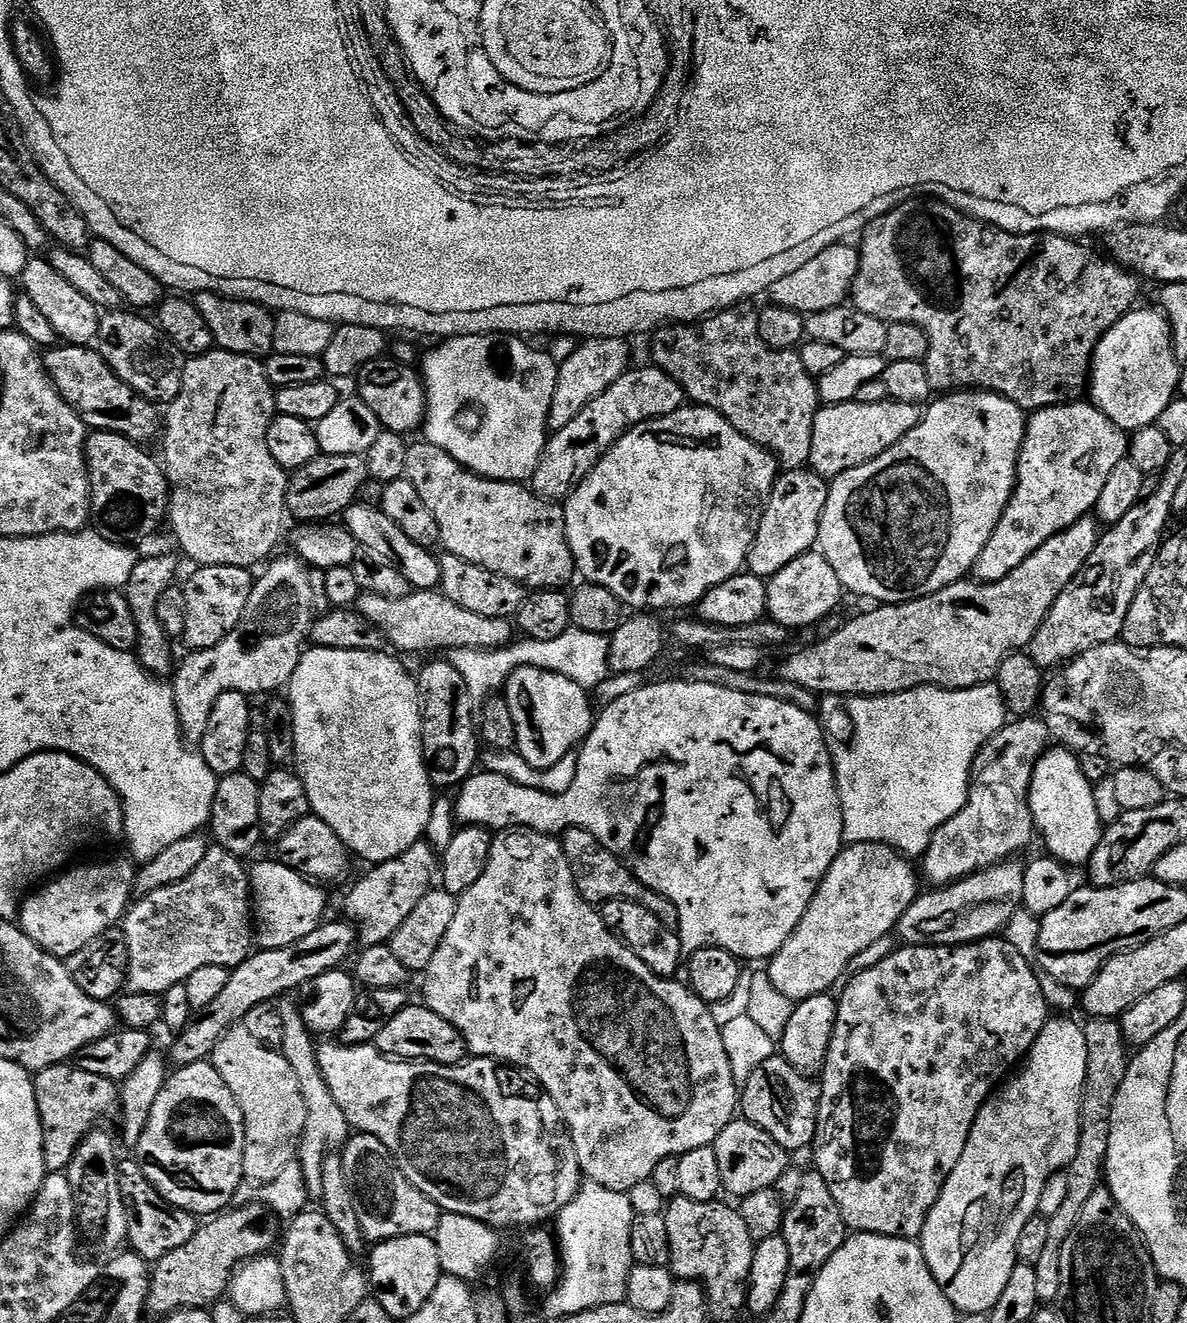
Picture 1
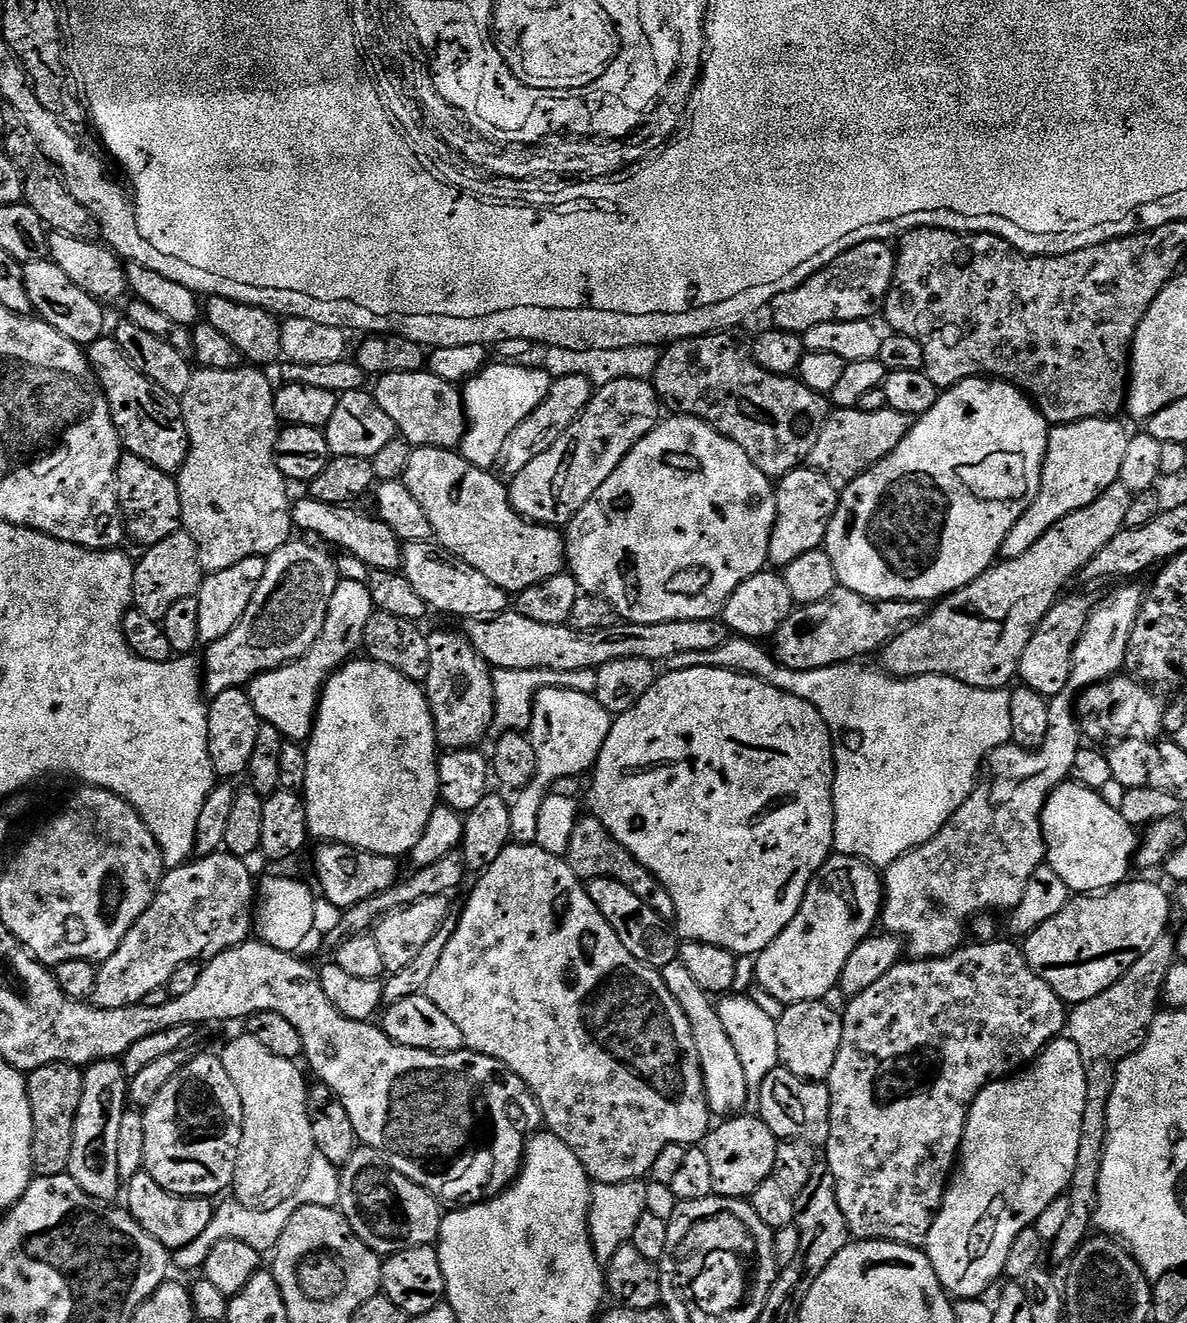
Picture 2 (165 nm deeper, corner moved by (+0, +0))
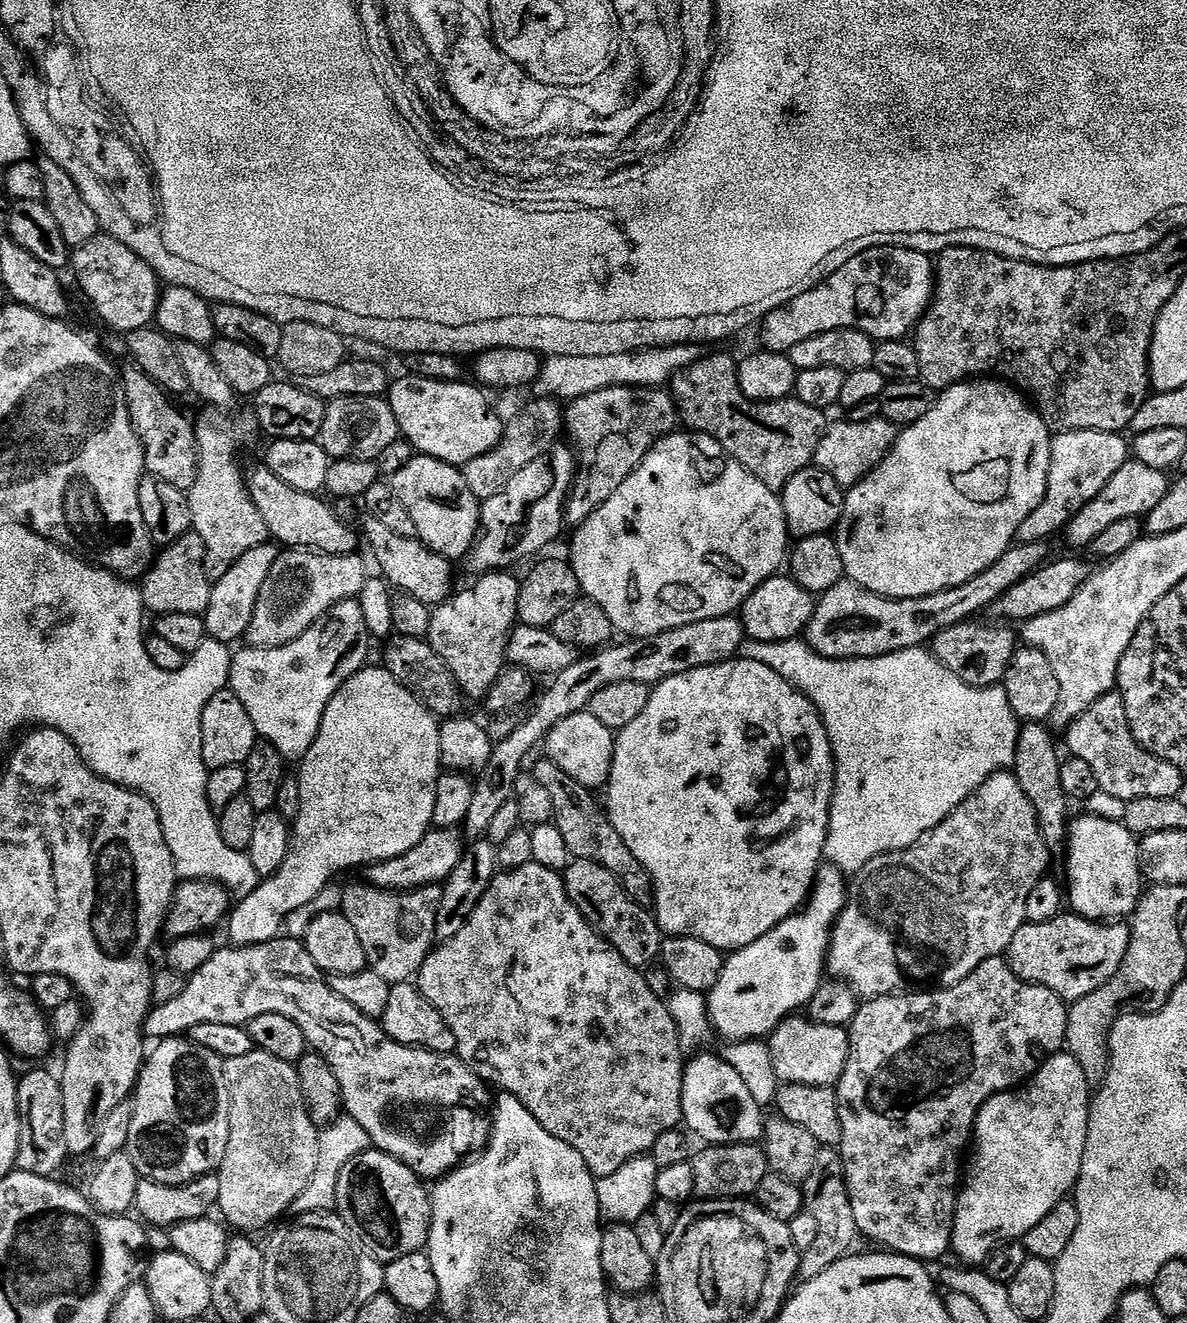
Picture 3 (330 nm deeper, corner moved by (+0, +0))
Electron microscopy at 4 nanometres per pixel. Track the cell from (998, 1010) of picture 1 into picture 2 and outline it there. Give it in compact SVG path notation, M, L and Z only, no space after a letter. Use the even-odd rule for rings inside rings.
M997 938L987 942L968 942L957 948L956 951L950 953L949 956L939 956L933 960L905 959L903 962L895 964L886 974L882 974L882 978L878 978L878 982L874 982L874 986L870 986L870 990L862 990L862 994L853 996L847 1001L847 1008L843 1013L844 1029L842 1030L842 1046L838 1046L838 1058L834 1058L834 1070L830 1070L826 1081L828 1089L830 1090L830 1138L826 1145L826 1151L828 1151L826 1163L828 1169L834 1174L836 1193L838 1194L838 1206L842 1206L842 1214L848 1223L849 1233L851 1233L857 1241L888 1240L891 1244L905 1244L911 1248L920 1248L924 1245L926 1238L930 1234L930 1226L934 1222L934 1218L937 1214L940 1213L940 1207L944 1201L944 1191L948 1189L949 1179L958 1163L960 1144L964 1140L964 1127L968 1121L968 1111L972 1109L972 1104L976 1101L976 1095L978 1095L987 1084L993 1084L995 1080L1003 1080L1005 1076L1013 1075L1021 1071L1025 1066L1031 1064L1053 1040L1057 1039L1057 1037L1065 1031L1066 1005L1064 1001L1058 998L1058 994L1054 994L1054 990L1050 990L1050 986L1046 986L1046 982L1042 982L1042 978L1038 978L1038 974L1034 974L1034 970L1030 970L1023 951L1021 951L1017 945L1015 948L1015 946L1011 944L1011 942L1013 943L1011 939L1008 940Z

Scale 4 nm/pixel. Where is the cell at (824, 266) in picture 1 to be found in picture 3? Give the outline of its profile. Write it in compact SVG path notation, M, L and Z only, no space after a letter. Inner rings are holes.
M898 246L862 250L818 286L767 312L758 325L761 345L769 352L786 354L814 334L843 328L862 330L877 342L903 340L915 333L935 290L934 260L929 253Z

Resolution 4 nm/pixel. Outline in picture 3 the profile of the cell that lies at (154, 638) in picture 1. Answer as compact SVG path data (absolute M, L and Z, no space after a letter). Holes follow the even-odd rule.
M195 530L188 532L178 542L167 545L164 552L155 557L148 573L142 577L139 585L144 599L144 607L149 613L156 612L157 617L166 614L194 614L203 616L206 606L210 606L210 594L213 581L209 580L204 565L206 546Z

